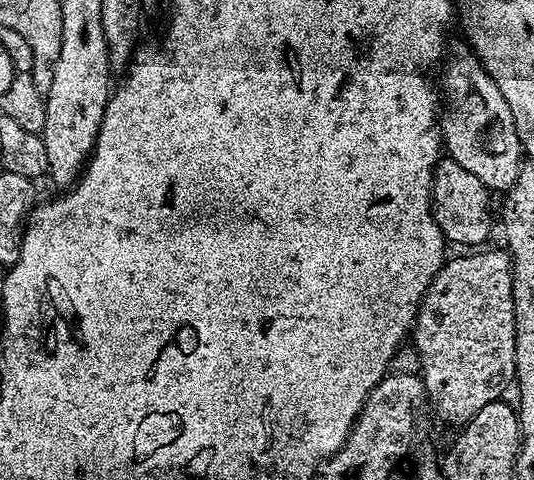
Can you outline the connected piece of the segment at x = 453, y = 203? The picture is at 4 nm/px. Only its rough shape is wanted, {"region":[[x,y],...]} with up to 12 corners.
{"region":[[454,158],[433,169],[433,222],[446,243],[477,248],[491,192]]}

